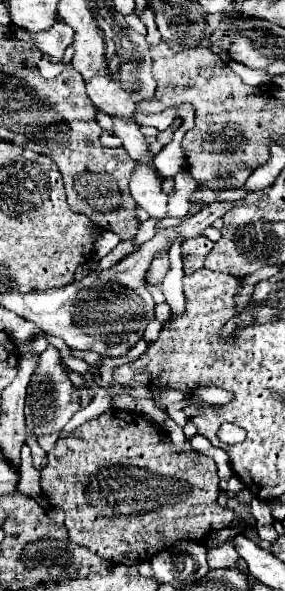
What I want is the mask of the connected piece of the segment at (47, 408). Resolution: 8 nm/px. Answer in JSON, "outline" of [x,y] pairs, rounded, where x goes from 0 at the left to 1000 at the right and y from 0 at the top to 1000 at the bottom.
{"outline":[[[193,587],[158,591],[137,601],[137,618],[130,618],[130,631],[116,638],[116,651],[102,651],[102,658],[95,658],[95,679],[88,679],[95,729],[123,733],[123,736],[172,736],[186,729],[221,726],[228,716],[256,706],[256,699],[270,699],[277,682],[284,682],[277,672],[256,675],[256,648],[214,611],[207,591],[193,591]]]}

